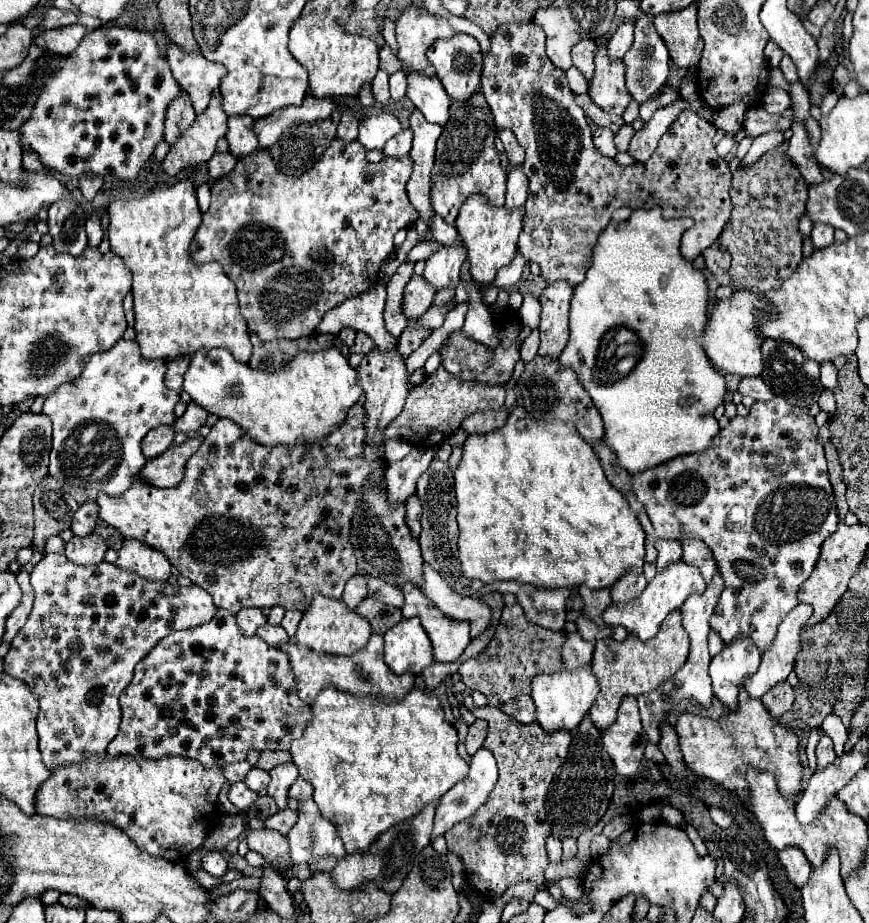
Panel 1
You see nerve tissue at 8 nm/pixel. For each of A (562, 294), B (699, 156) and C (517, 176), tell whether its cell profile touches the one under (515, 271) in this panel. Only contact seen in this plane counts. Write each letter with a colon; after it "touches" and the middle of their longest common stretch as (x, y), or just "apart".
A: apart
B: touches (523, 257)
C: apart

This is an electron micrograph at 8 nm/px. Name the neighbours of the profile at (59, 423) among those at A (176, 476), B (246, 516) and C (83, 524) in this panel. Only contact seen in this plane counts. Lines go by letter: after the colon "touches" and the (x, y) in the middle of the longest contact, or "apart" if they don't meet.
A: touches (142, 467)
B: touches (116, 495)
C: touches (86, 500)

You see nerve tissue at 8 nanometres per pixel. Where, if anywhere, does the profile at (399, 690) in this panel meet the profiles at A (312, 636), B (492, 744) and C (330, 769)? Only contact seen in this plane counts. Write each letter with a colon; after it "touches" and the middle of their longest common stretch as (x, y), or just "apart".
A: touches (330, 653)
B: apart
C: touches (359, 695)

